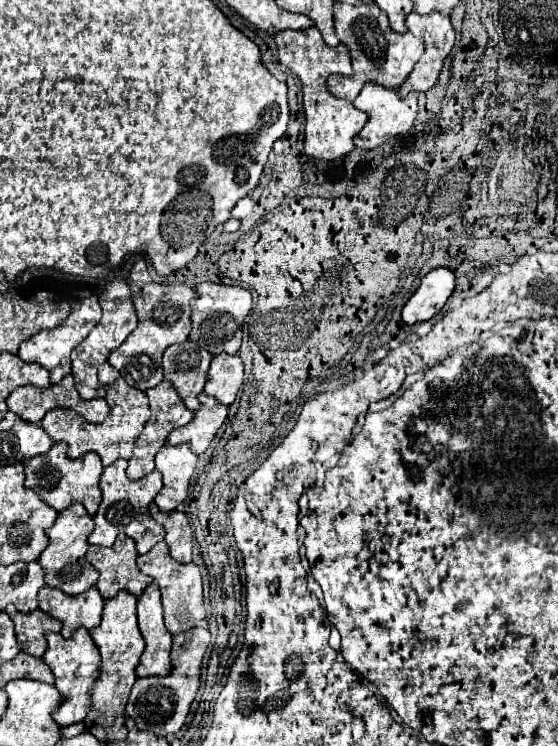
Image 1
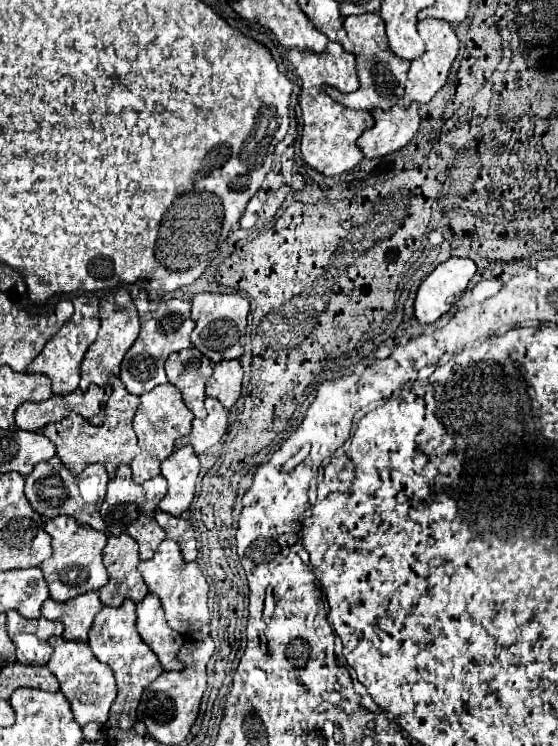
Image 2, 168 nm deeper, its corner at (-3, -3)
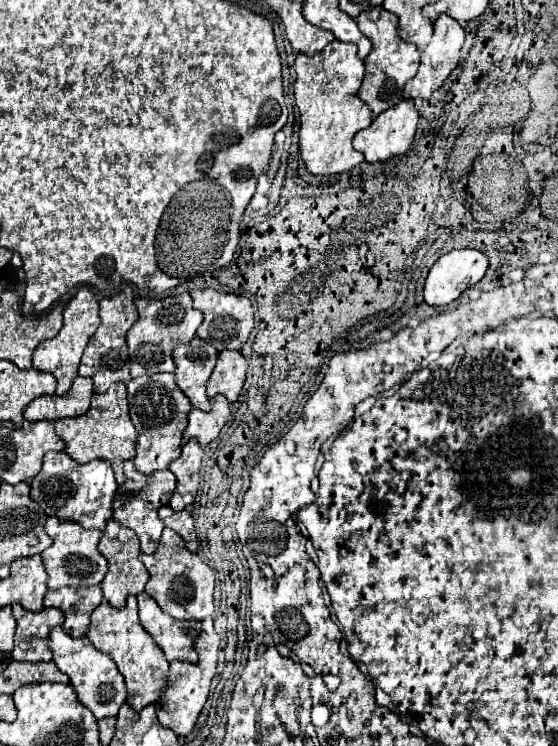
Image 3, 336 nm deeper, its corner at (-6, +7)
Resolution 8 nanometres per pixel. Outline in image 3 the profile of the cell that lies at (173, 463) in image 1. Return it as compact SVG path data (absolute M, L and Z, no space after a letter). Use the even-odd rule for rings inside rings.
M189 440L183 446L181 456L171 464L169 470L177 476L177 488L169 502L173 510L185 510L189 504L193 504L199 488L201 458L203 458L203 448L199 446L197 440Z

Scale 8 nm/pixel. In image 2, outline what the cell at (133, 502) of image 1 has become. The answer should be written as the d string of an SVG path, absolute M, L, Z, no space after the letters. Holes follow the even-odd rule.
M120 464L116 470L116 478L108 482L108 492L102 502L102 518L106 522L106 534L120 536L128 534L140 544L140 558L150 560L160 546L160 542L166 538L164 530L154 520L154 512L158 508L158 502L166 496L166 482L162 476L156 476L148 480L146 484L136 484L130 474L130 466Z

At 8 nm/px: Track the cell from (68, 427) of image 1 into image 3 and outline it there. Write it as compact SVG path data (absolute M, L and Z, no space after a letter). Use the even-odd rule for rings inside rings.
M123 382L111 384L111 388L103 394L93 394L91 408L83 416L61 418L55 422L55 430L67 442L65 452L79 464L87 464L91 460L103 458L109 460L115 468L119 468L123 466L125 460L131 460L135 456L137 430L129 418L127 388Z

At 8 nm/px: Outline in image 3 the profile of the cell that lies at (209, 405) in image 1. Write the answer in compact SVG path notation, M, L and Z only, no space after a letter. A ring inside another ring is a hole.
M215 396L211 400L209 412L193 408L189 412L189 424L183 432L183 444L189 438L197 438L201 446L213 442L219 436L221 428L229 422L229 418L231 418L231 408L229 408L229 402L225 396Z

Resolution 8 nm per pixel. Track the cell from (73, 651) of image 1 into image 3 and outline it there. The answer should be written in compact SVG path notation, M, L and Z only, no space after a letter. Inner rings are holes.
M61 626L49 632L49 648L53 652L53 662L57 664L57 668L71 678L71 686L75 688L81 704L87 706L99 720L107 716L117 716L119 706L127 700L127 690L125 680L117 670L115 662L107 654L95 650L87 638L67 636Z

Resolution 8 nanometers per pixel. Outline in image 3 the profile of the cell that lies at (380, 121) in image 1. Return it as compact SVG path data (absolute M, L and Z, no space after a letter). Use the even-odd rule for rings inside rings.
M401 100L397 106L381 112L369 128L357 132L353 146L365 154L367 162L387 162L401 156L413 142L417 118L413 100Z

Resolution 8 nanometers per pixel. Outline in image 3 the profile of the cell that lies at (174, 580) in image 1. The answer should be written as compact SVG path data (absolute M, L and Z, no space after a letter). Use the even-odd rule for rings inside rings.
M171 528L163 530L161 542L155 554L139 554L139 560L149 570L149 582L145 594L151 596L163 612L177 620L203 620L213 614L213 586L215 578L209 580L209 566L193 552L185 548L183 538Z

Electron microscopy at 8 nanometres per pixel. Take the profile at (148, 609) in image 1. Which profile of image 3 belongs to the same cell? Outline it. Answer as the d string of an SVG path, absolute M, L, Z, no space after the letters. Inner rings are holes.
M145 592L137 596L139 600L139 618L143 628L151 634L151 638L157 642L157 646L163 650L165 658L169 662L173 660L185 660L185 662L197 662L195 652L195 640L203 632L201 622L183 622L167 616L155 600L151 600Z

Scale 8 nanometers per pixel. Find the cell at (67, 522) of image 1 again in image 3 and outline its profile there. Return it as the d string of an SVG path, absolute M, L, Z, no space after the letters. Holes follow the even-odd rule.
M47 518L45 532L53 538L51 548L47 548L41 554L47 576L49 576L49 580L47 580L49 590L59 590L65 586L79 588L79 586L101 584L101 580L107 574L107 560L97 550L97 544L103 536L101 530L85 530L77 522L59 522L57 518Z

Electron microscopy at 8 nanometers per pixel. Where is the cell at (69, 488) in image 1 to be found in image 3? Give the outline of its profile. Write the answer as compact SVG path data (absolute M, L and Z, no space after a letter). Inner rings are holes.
M47 452L41 472L31 480L31 498L43 508L47 516L59 520L75 520L83 528L103 530L113 516L113 498L117 494L113 468L107 460L93 460L77 464L67 452Z

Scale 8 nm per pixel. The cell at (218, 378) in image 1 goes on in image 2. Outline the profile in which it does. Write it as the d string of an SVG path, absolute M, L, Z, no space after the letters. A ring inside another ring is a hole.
M222 360L214 366L212 376L206 382L206 396L212 396L222 402L228 410L240 396L242 386L242 366L238 360Z

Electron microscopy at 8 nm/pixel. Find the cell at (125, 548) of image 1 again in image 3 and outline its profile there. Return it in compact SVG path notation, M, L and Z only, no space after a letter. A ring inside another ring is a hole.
M109 520L105 530L103 530L103 538L99 540L99 552L107 558L109 562L109 572L105 574L101 588L103 588L103 596L105 600L115 606L115 608L123 608L125 600L129 594L141 594L145 590L145 584L149 580L149 572L147 568L143 568L143 562L139 562L139 540L135 536L135 532L131 532L129 528L119 526L115 520Z

